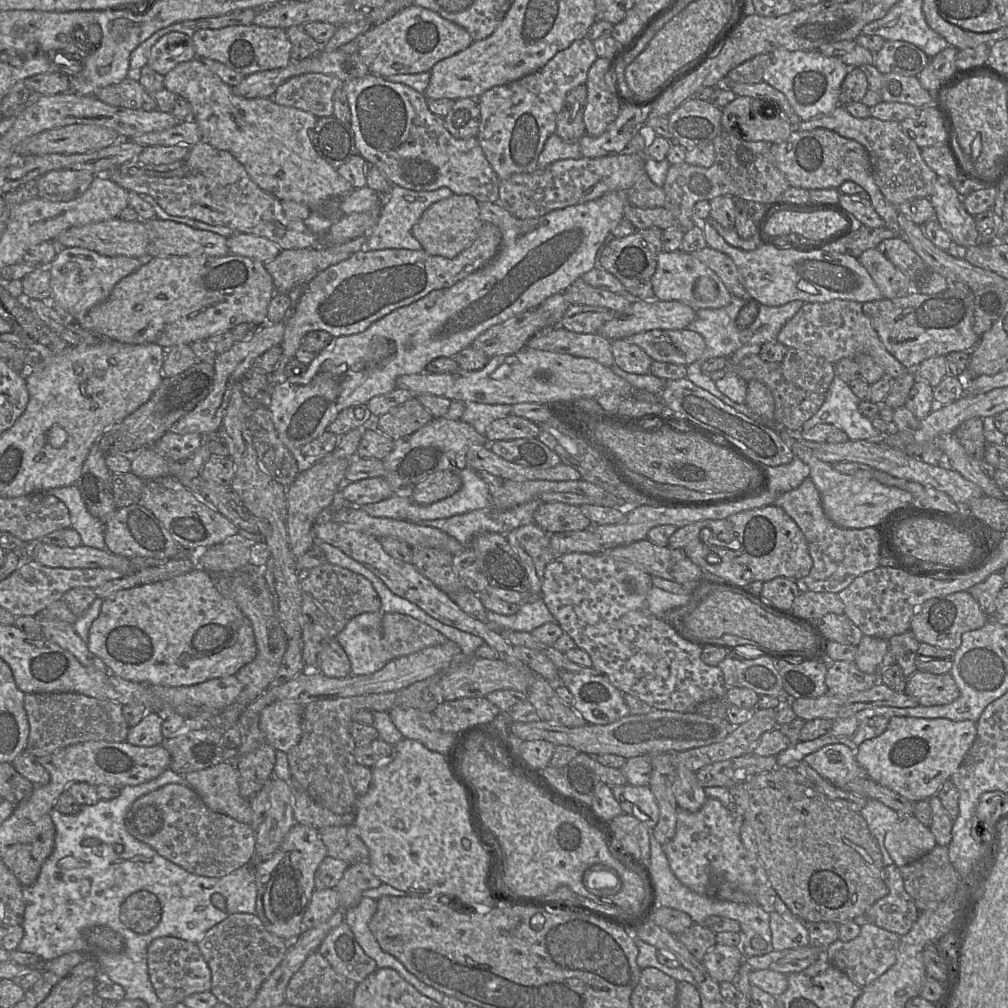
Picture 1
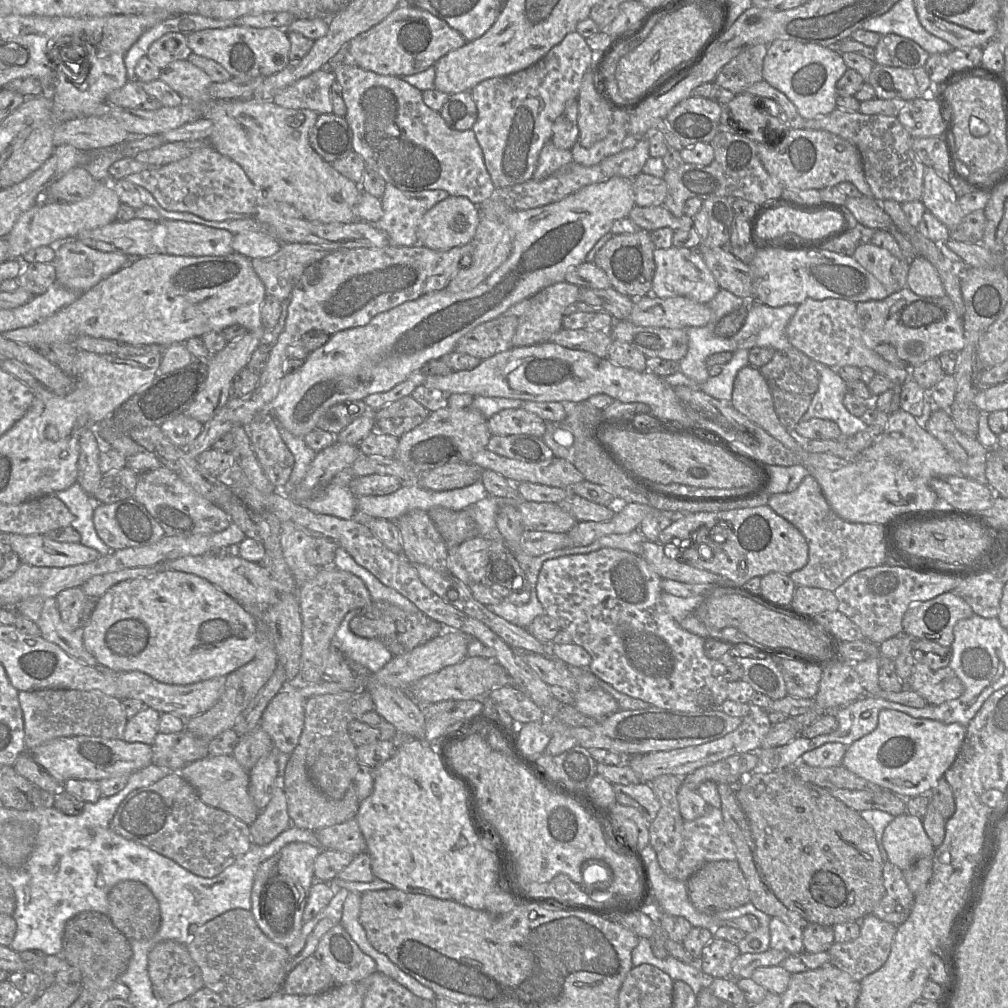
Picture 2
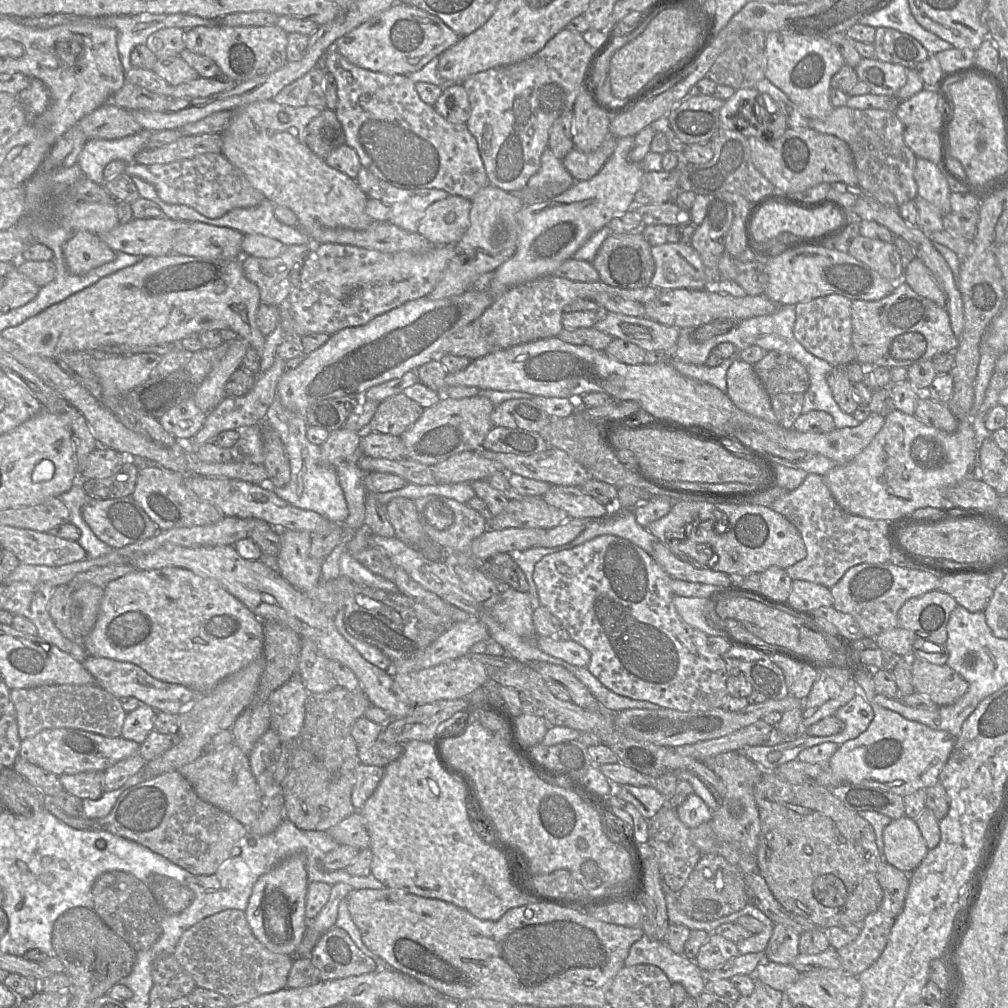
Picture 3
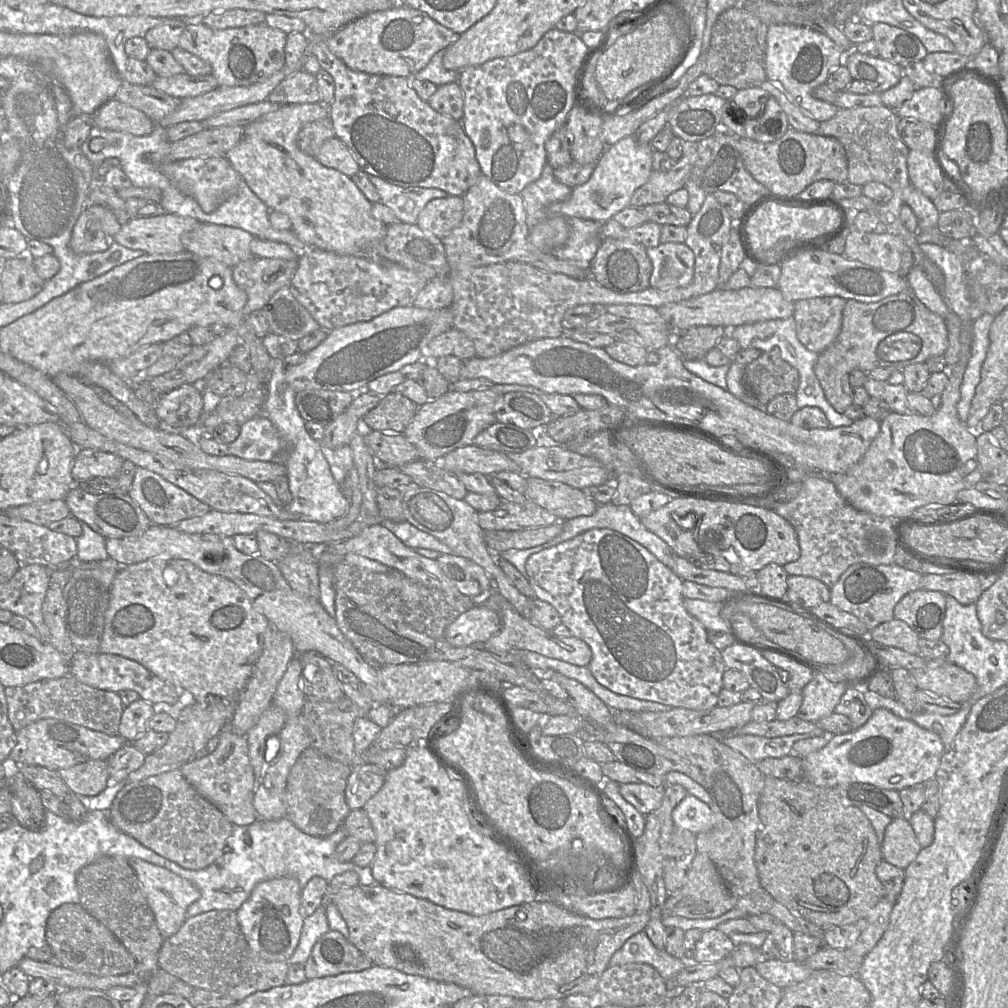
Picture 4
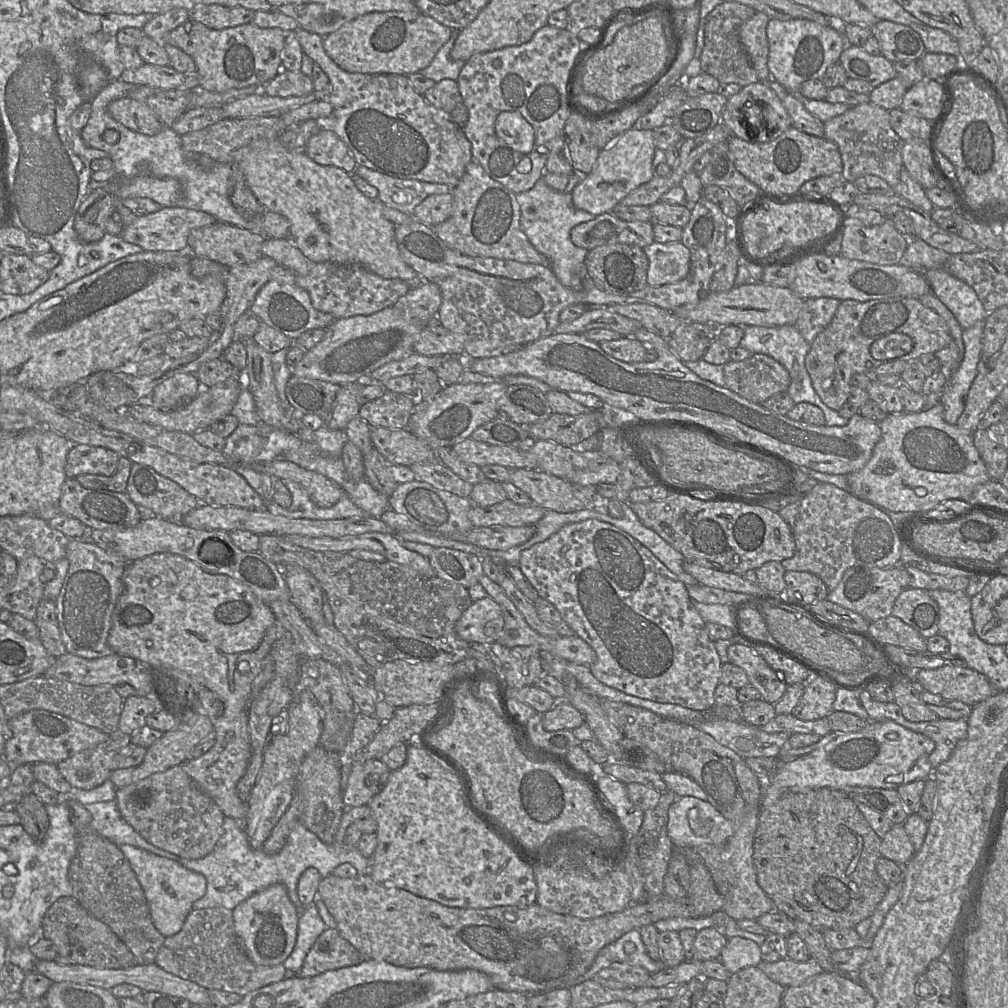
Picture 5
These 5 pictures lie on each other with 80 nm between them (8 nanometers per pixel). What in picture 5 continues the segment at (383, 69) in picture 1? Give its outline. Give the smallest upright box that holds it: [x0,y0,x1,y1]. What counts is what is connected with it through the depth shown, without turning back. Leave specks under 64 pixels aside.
[323,11,452,75]

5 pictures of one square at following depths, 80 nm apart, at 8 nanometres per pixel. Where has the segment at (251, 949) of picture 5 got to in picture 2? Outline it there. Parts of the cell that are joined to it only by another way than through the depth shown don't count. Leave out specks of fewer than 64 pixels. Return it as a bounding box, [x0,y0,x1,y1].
[251,842,320,948]

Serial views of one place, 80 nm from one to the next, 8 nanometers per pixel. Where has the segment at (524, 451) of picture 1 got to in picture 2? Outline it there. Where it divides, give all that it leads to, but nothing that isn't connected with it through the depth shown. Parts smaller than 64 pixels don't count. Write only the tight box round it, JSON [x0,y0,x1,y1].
[487,434,554,463]

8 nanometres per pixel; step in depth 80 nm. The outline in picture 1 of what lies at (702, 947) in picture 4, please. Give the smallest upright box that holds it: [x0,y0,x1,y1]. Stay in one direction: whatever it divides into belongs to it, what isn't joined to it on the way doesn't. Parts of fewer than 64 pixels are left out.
[702,943,745,983]

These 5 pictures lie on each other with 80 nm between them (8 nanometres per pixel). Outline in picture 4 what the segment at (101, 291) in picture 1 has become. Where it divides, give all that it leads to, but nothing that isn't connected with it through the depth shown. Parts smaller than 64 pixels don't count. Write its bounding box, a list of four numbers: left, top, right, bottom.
[69,205,108,254]

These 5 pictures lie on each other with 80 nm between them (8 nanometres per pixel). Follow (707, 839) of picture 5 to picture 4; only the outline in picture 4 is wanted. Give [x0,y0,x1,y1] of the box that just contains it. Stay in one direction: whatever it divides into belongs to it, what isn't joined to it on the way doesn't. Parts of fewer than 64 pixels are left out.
[672,794,715,835]

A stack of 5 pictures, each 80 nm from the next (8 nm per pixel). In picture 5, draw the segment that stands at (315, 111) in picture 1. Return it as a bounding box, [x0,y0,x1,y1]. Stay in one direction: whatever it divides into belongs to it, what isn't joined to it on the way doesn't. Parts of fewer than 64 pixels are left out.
[261,70,314,96]

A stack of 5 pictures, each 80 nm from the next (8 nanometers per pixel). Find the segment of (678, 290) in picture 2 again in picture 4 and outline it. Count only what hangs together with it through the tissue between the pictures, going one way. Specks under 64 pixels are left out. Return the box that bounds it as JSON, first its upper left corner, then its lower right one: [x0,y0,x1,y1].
[646,243,695,290]

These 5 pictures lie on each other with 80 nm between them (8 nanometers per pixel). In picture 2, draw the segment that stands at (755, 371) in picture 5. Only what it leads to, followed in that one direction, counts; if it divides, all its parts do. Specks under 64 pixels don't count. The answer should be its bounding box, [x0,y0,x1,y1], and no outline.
[759,347,819,395]

